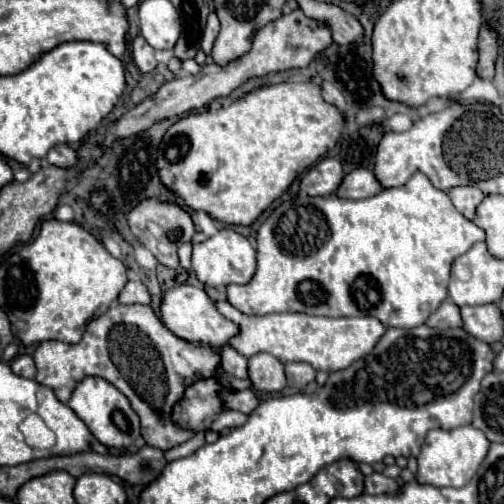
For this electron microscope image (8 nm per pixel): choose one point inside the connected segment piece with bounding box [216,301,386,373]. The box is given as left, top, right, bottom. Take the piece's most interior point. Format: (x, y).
(328, 344)

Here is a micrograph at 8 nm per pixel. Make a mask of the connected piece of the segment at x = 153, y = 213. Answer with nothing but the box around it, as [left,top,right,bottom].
[128,199,194,269]

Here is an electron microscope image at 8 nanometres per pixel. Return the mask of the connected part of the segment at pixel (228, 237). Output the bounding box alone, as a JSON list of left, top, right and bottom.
[192,229,256,287]

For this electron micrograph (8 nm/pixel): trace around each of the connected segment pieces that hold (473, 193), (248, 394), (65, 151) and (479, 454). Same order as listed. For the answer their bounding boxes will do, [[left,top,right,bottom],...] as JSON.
[[448,187,484,219],[220,389,258,415],[46,145,78,167],[416,425,490,487]]

